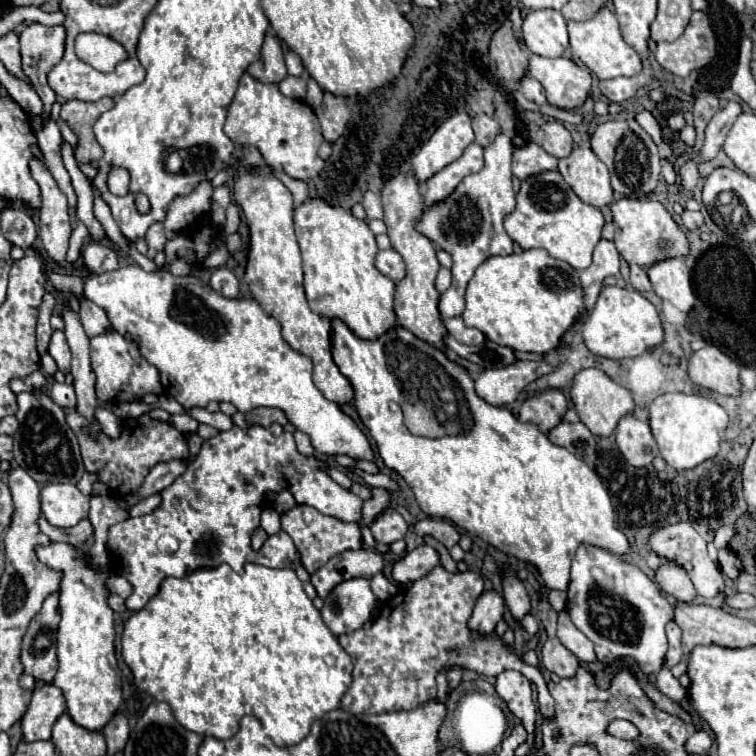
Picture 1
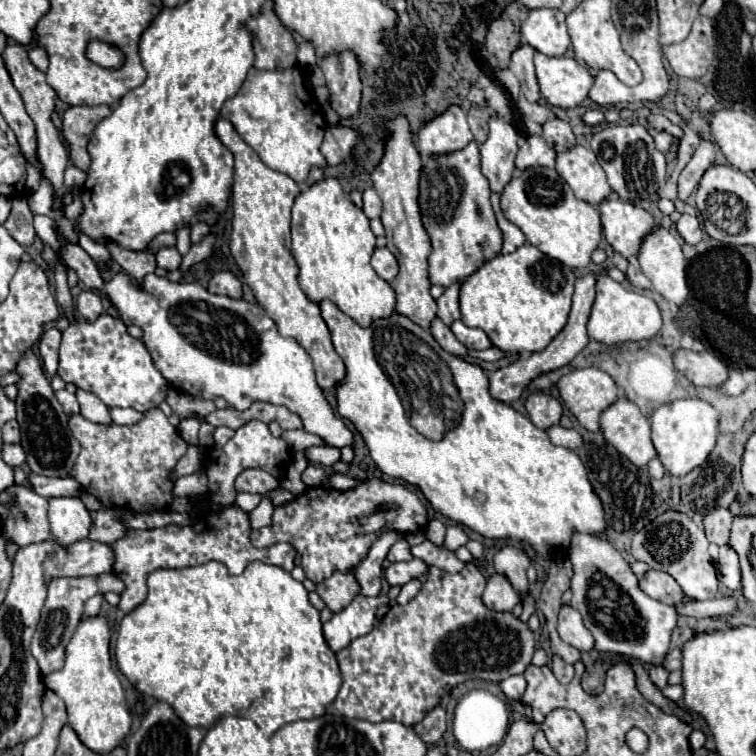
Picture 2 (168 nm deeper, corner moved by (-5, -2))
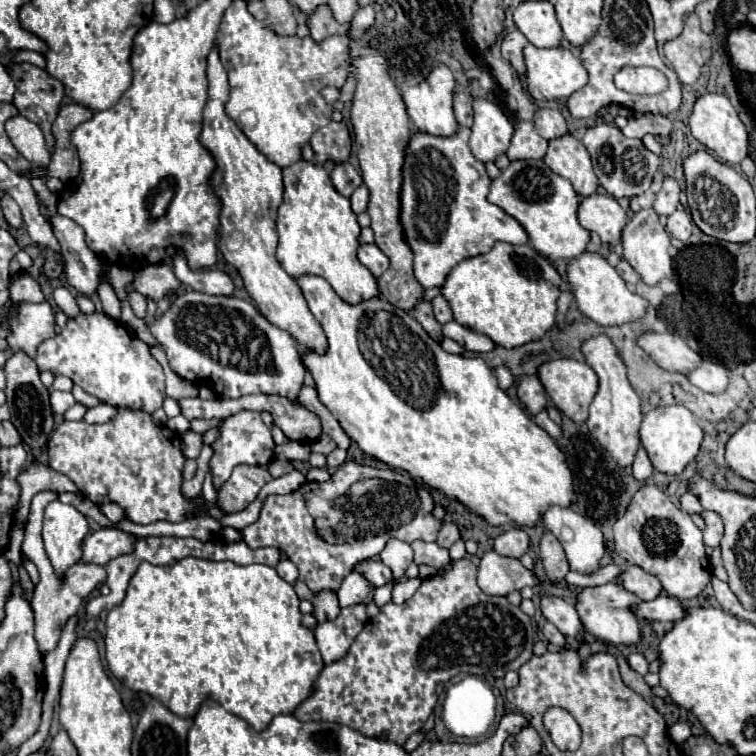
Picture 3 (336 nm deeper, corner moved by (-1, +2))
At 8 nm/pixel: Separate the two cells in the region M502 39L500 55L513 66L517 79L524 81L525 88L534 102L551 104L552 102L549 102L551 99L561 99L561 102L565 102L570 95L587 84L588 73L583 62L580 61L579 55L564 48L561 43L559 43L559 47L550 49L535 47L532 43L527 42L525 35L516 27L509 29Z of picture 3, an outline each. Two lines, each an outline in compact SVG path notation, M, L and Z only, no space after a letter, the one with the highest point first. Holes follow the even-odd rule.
M513 27L508 30L506 35L502 36L502 39L500 55L513 66L517 79L525 81L526 65L523 55L523 48L527 45L525 35L519 29Z
M527 42L523 55L526 65L525 88L536 103L551 104L551 99L561 99L561 102L565 102L570 95L587 84L588 73L579 55L564 48L561 43L559 47L543 49Z

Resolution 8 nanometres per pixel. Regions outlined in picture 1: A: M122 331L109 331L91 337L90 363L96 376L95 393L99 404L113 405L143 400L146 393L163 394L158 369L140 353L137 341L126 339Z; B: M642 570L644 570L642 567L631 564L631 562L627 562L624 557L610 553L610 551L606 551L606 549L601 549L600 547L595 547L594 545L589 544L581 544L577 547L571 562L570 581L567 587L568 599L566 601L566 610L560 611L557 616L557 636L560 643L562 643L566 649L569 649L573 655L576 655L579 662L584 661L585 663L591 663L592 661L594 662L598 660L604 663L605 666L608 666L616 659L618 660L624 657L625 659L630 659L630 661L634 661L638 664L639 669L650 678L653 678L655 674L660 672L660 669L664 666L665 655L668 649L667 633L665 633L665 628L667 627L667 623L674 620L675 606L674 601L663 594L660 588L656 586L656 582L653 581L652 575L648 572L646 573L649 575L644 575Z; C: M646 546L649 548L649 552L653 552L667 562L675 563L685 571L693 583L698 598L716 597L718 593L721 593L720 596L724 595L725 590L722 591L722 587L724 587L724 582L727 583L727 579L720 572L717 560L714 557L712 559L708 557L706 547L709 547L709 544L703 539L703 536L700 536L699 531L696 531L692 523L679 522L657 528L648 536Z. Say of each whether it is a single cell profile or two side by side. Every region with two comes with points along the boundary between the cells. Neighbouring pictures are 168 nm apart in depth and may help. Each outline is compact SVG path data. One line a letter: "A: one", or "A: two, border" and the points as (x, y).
A: one
B: two, border (566, 610), (571, 622), (593, 645), (597, 659)
C: one

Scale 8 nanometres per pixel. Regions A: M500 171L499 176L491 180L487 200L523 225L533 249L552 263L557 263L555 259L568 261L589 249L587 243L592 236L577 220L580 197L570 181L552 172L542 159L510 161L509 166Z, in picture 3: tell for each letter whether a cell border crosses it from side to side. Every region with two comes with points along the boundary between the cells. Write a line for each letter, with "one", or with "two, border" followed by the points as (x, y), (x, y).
A: one

